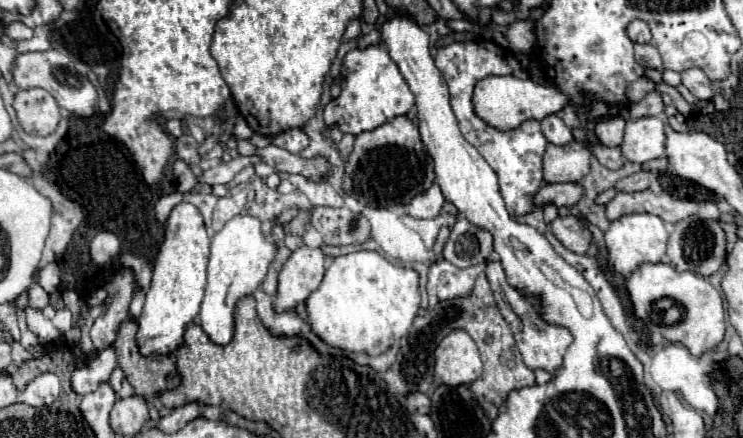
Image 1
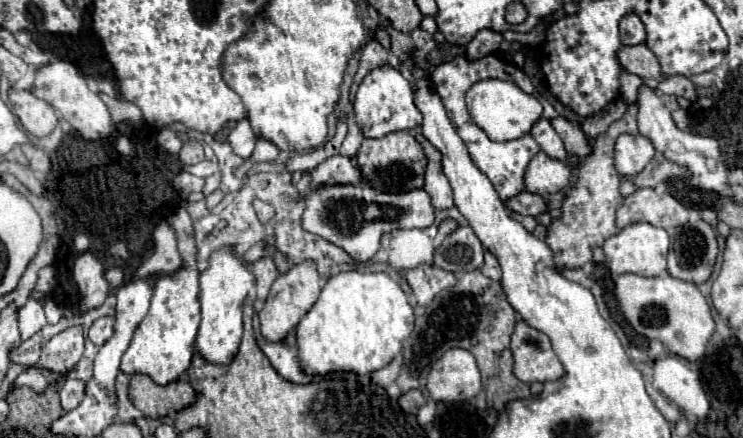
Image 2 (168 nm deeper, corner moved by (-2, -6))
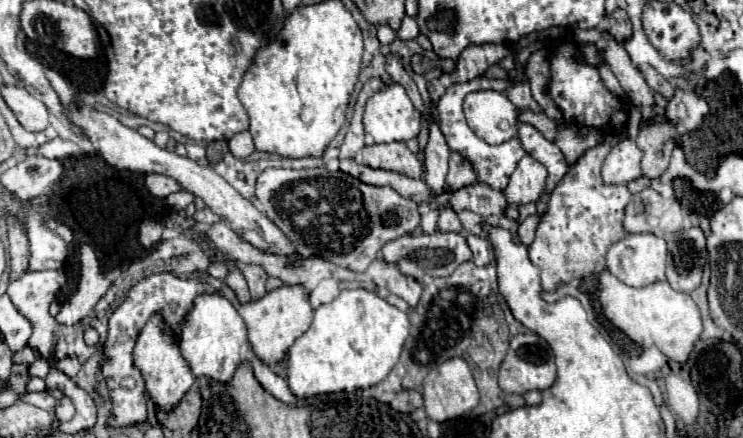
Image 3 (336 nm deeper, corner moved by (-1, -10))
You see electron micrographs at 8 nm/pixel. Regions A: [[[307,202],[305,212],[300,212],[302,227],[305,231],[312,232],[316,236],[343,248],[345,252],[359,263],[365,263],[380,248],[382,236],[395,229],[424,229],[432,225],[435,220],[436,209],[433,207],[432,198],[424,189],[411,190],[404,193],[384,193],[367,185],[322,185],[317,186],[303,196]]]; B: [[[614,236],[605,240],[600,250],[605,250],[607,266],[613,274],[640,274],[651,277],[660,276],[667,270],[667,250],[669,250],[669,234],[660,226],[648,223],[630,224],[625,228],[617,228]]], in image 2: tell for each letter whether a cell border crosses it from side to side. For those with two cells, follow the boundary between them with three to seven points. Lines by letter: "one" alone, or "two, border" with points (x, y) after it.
A: one
B: one

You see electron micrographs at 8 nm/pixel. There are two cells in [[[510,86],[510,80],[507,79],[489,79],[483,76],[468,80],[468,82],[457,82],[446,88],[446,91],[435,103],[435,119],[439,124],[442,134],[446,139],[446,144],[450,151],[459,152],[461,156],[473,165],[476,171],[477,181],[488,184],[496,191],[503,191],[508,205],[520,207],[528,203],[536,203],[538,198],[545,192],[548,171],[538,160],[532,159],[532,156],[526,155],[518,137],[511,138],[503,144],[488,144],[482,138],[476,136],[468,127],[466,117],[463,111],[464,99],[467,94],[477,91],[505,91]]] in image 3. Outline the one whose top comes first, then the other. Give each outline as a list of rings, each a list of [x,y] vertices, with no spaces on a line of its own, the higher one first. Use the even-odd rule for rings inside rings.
[[[483,76],[468,80],[468,82],[457,82],[446,88],[446,91],[440,99],[435,103],[435,119],[439,124],[442,134],[446,139],[446,144],[450,151],[459,152],[461,156],[467,158],[467,160],[473,165],[474,171],[476,171],[477,181],[483,184],[488,184],[489,187],[494,188],[496,191],[503,191],[507,188],[508,181],[510,181],[510,175],[514,172],[518,162],[526,155],[522,144],[518,137],[511,138],[503,144],[493,145],[488,144],[482,138],[476,136],[474,132],[468,127],[466,117],[463,111],[464,99],[467,94],[477,91],[505,91],[510,86],[510,80],[507,79],[489,79]]]
[[[525,155],[518,162],[510,175],[507,188],[503,194],[508,205],[520,207],[528,203],[536,203],[545,192],[548,171],[538,160]]]

